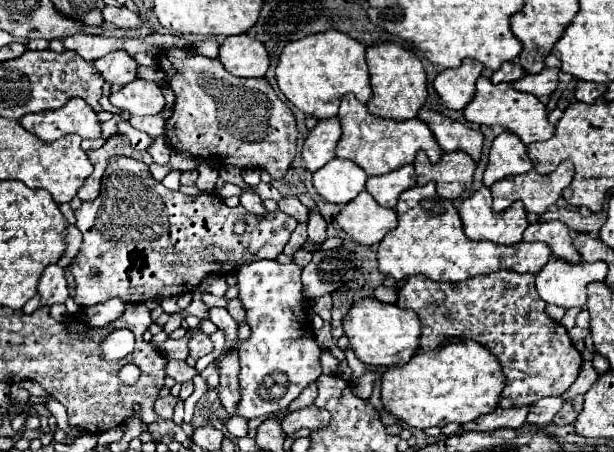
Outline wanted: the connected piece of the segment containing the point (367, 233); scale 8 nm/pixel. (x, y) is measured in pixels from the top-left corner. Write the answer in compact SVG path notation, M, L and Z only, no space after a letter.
M368 191L344 205L336 221L360 245L378 245L398 223L396 211L378 205Z

